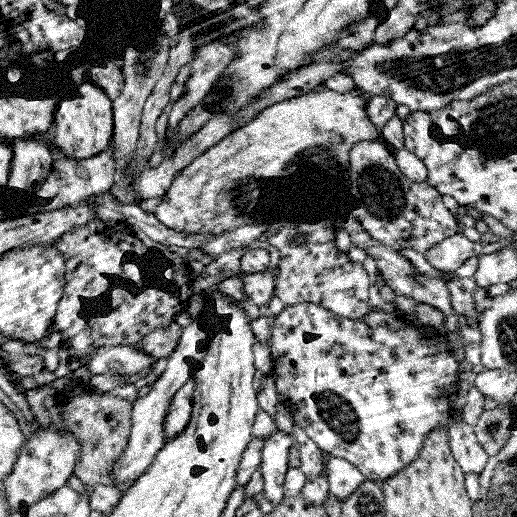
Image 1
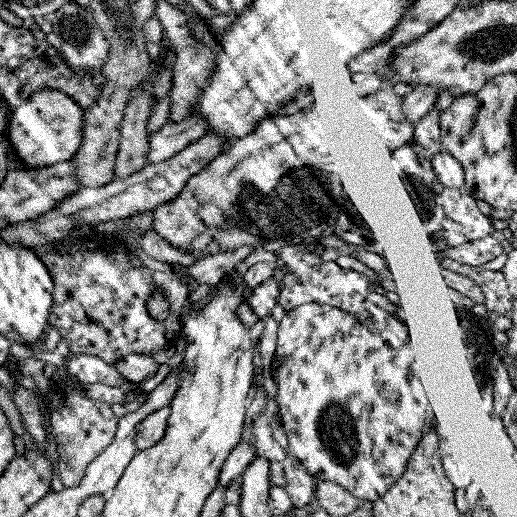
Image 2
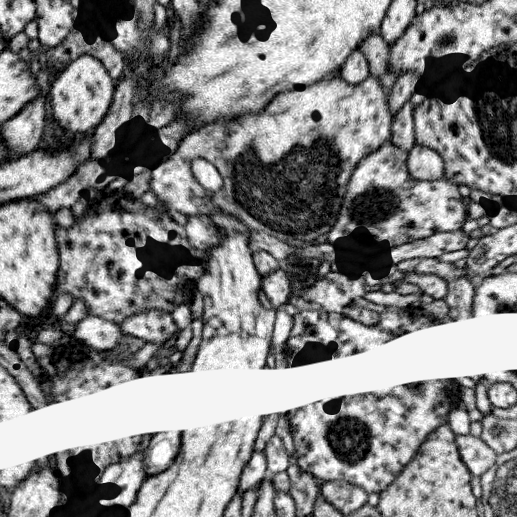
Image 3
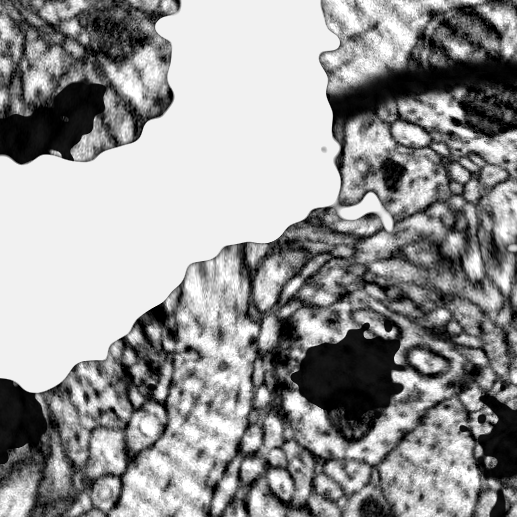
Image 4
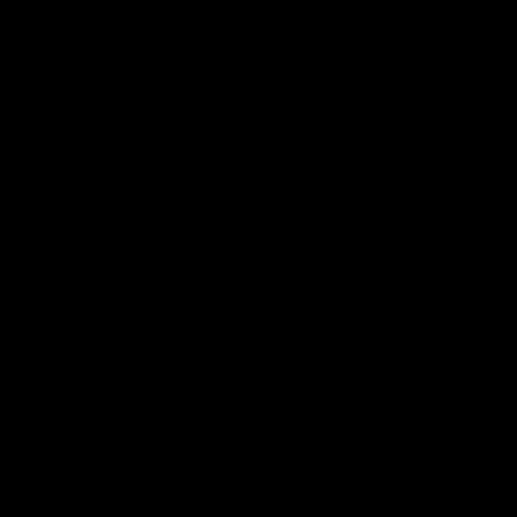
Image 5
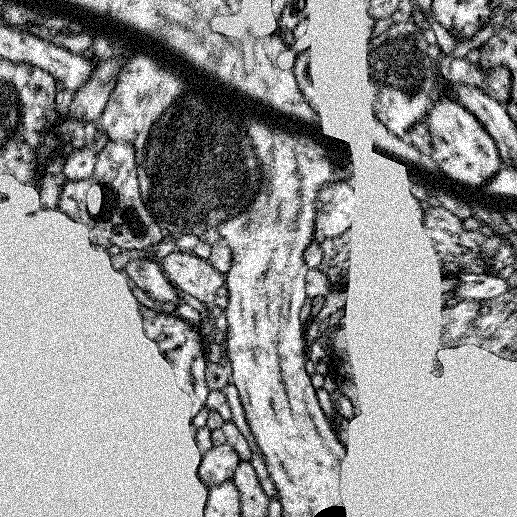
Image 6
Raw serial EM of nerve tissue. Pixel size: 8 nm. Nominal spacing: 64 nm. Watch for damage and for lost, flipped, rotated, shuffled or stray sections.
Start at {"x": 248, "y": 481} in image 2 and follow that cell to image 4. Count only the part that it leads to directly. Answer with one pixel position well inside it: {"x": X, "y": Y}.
{"x": 267, "y": 513}

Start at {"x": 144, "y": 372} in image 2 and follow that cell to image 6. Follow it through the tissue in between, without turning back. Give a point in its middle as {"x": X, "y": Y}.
{"x": 475, "y": 287}

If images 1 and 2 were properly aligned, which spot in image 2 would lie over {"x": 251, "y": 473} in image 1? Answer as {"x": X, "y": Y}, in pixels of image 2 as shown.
{"x": 225, "y": 485}

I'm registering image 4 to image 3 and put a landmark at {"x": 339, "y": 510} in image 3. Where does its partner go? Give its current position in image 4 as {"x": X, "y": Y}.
{"x": 341, "y": 488}

